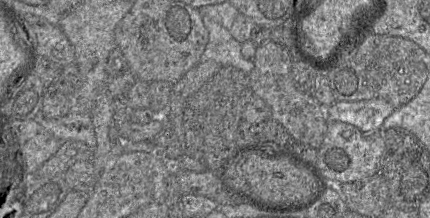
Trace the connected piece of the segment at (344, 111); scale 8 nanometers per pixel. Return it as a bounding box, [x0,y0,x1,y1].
[326,99,394,132]

